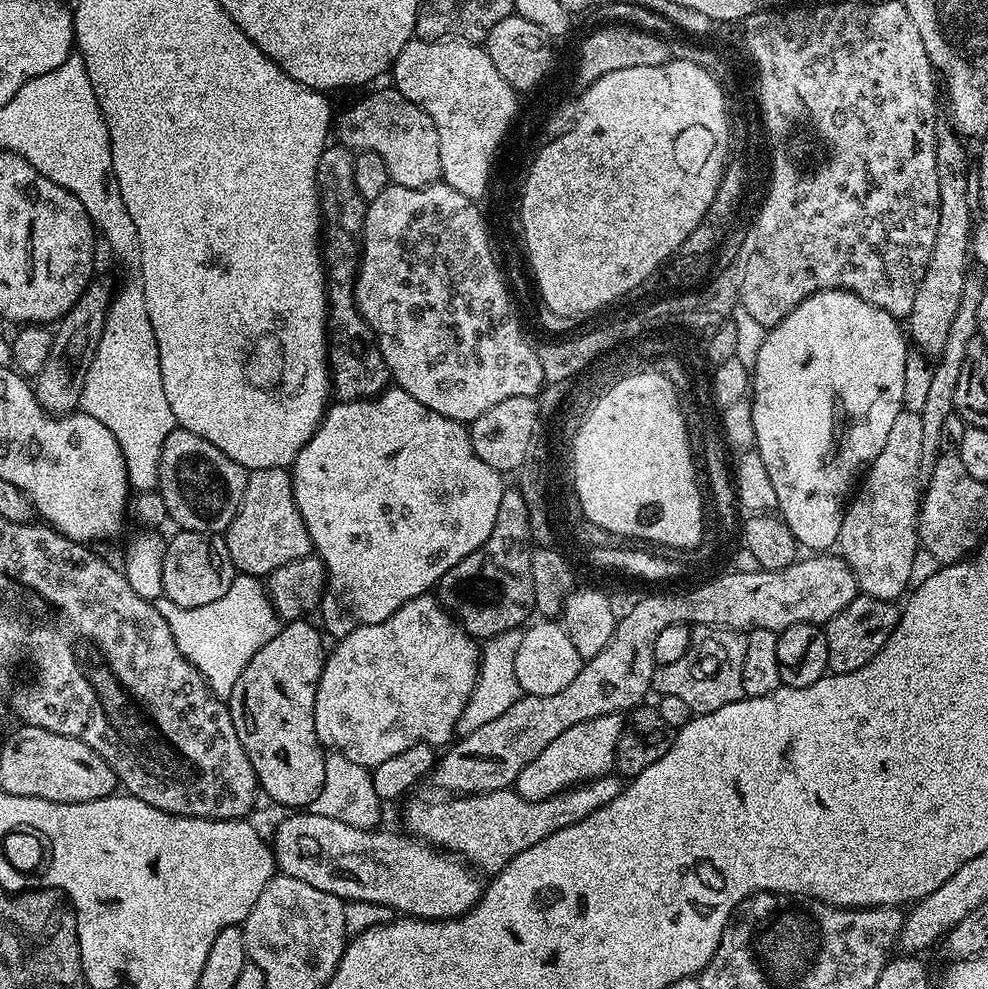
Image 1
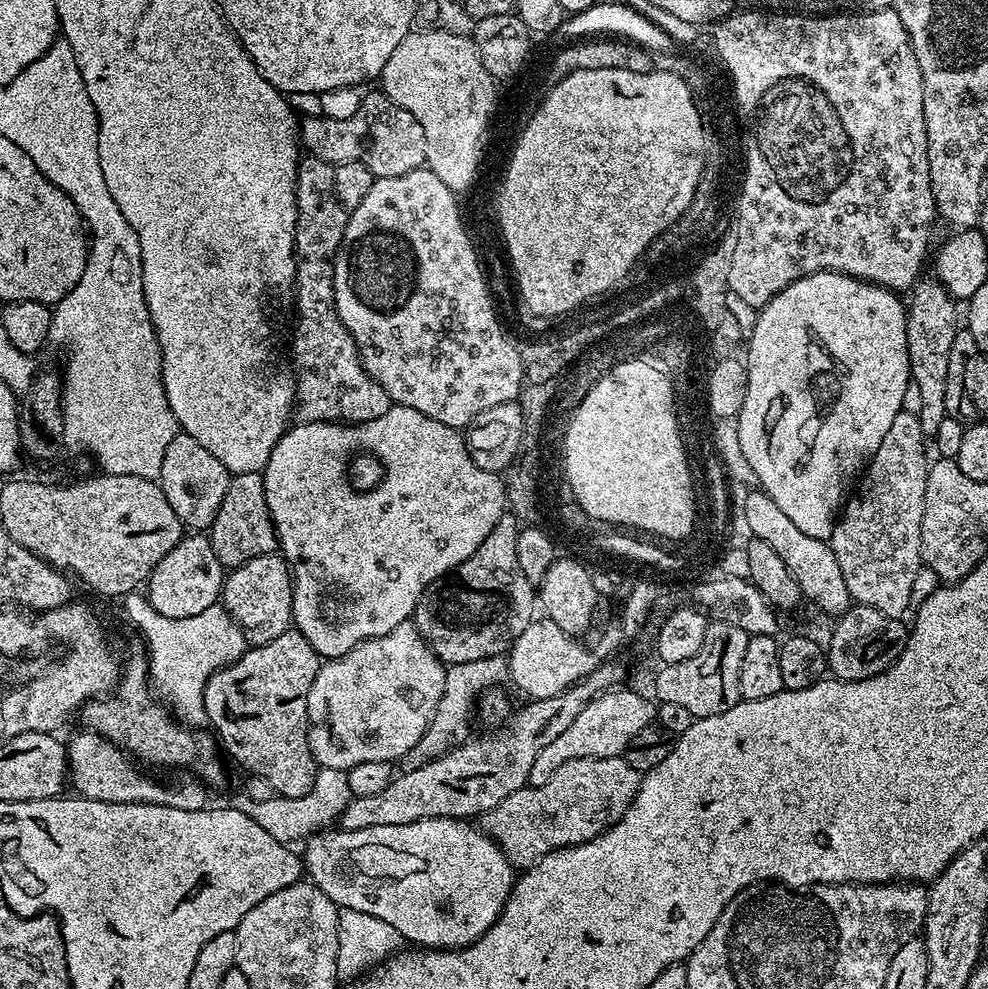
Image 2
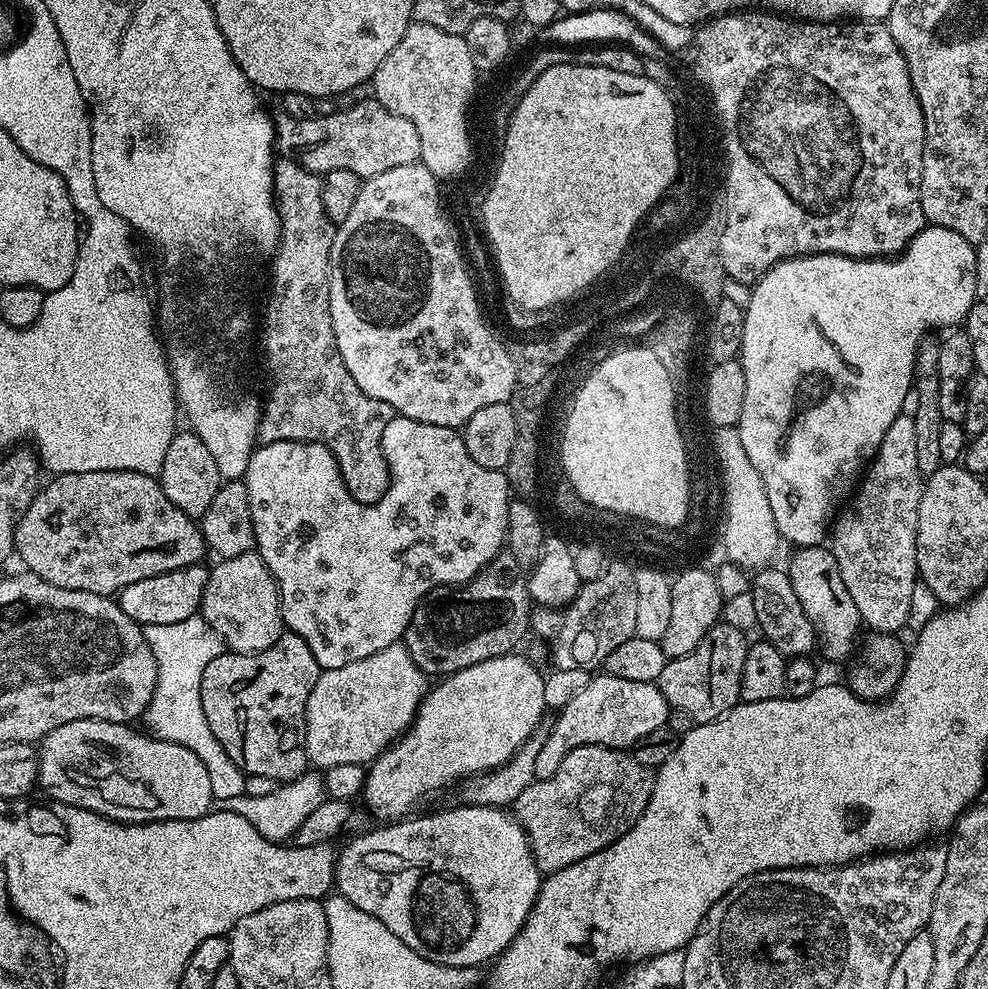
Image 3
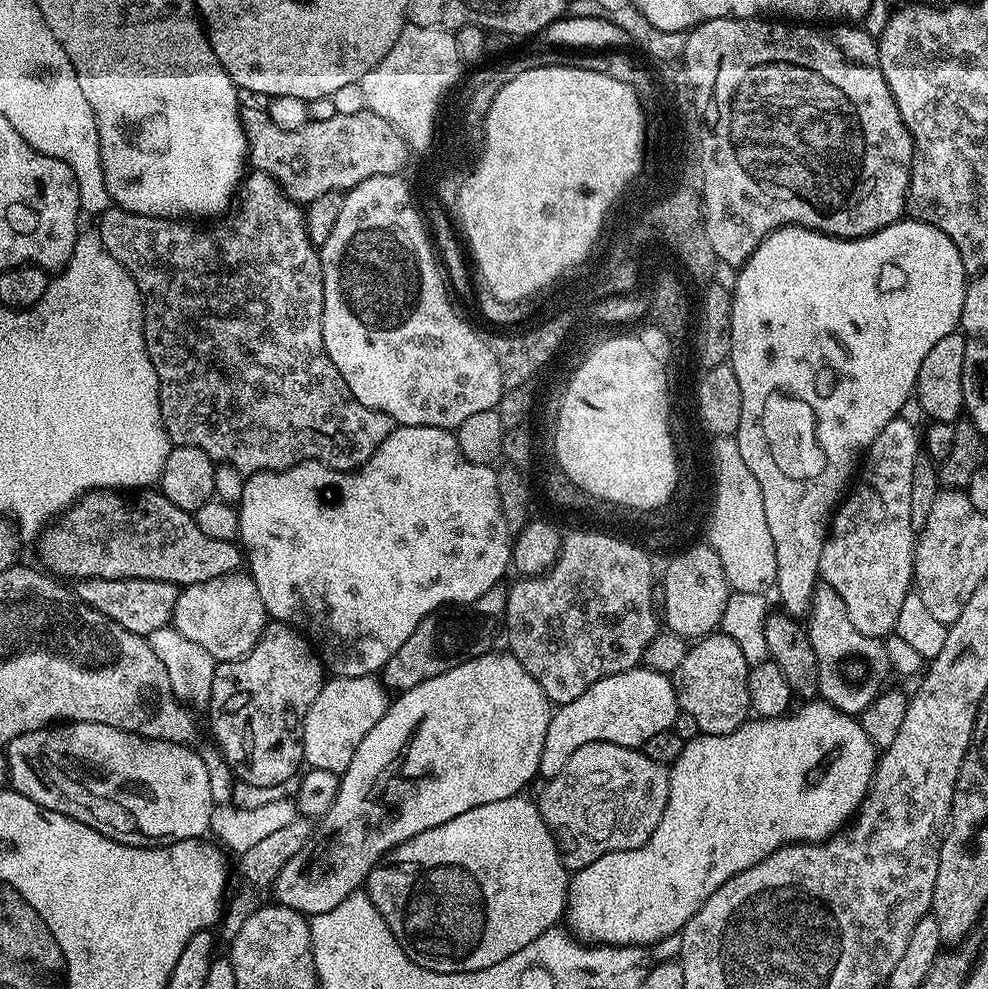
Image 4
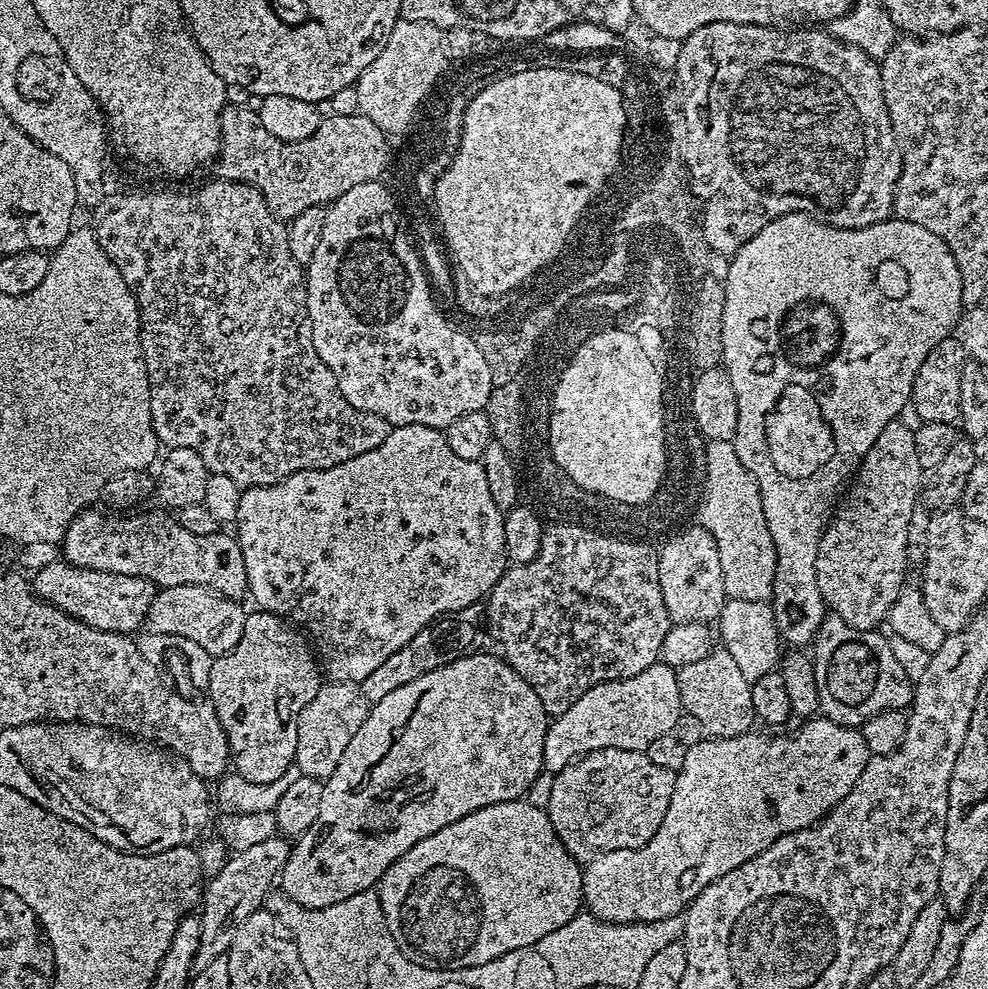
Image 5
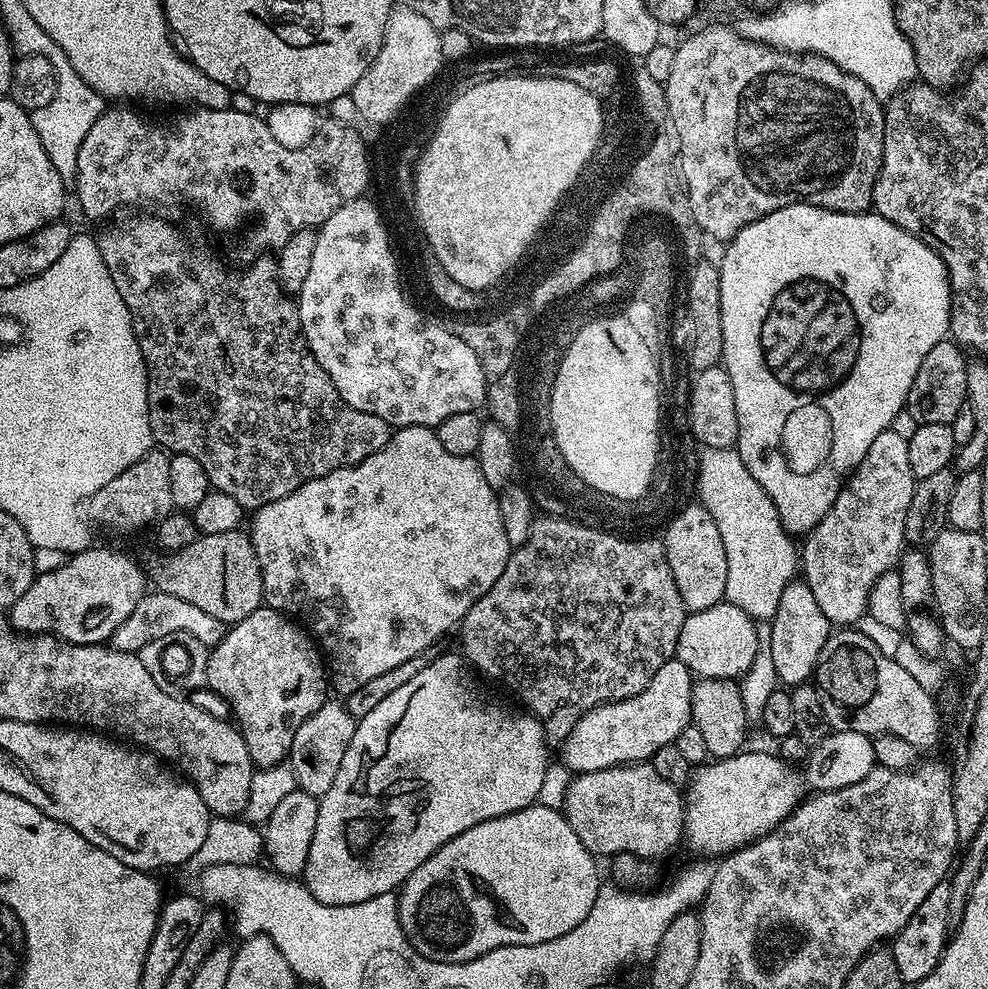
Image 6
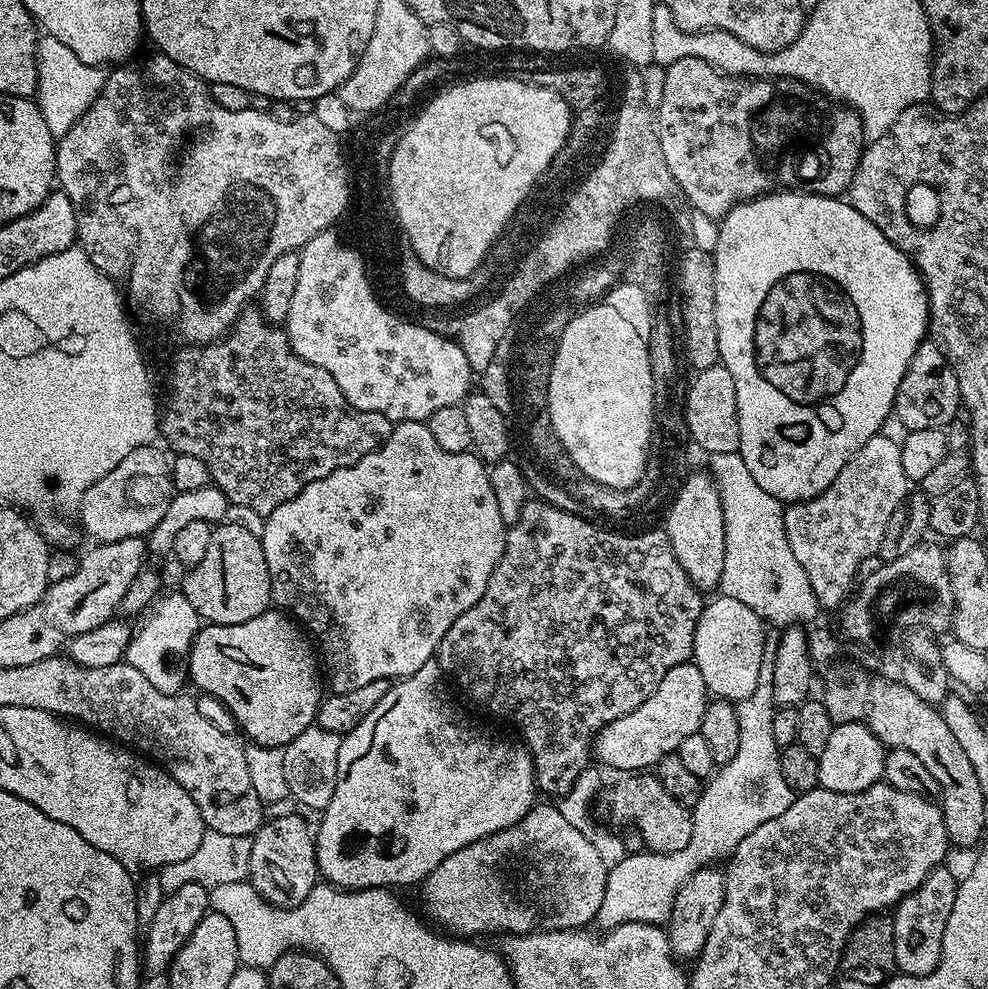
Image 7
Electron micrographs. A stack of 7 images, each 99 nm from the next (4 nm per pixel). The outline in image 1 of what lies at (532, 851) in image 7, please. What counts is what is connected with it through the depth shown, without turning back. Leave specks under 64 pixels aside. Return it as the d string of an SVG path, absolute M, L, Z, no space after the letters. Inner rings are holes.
M300 810L285 816L288 817L276 828L276 844L274 840L277 869L290 878L310 882L310 886L318 886L318 890L326 890L342 901L361 900L367 904L383 904L391 908L393 913L408 918L455 920L480 900L481 877L463 859L445 854L411 835L399 836L396 832L346 826L346 822L338 822L338 818L322 817L311 810Z

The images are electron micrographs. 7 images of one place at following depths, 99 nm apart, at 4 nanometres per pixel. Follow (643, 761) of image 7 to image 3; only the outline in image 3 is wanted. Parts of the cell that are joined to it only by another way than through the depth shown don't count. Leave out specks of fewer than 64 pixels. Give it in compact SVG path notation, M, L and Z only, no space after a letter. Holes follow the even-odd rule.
M607 674L596 675L591 677L593 680L585 688L578 689L569 698L560 717L550 724L546 742L542 742L542 751L534 762L537 777L550 778L550 774L562 766L562 758L566 758L570 750L578 750L578 746L597 744L628 750L646 738L646 734L667 725L670 709L655 684L630 682L627 678L614 678Z

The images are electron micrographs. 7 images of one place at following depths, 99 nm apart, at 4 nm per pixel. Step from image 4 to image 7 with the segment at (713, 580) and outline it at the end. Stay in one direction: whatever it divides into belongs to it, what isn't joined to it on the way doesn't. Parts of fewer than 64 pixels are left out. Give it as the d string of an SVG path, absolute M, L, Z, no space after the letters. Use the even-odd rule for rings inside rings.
M693 471L685 480L680 493L668 507L662 528L668 533L668 541L674 550L674 558L678 558L678 566L686 570L690 582L701 590L719 589L723 559L726 558L726 530L723 528L719 490L707 471Z

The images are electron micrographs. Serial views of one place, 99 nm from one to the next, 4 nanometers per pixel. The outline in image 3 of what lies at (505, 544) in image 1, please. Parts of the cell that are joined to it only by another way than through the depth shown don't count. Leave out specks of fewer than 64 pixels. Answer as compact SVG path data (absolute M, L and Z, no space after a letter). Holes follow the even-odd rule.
M501 551L500 555L493 558L473 580L463 585L464 596L460 596L460 592L459 587L449 586L428 593L412 616L410 630L402 637L403 646L410 654L410 658L414 658L416 665L429 678L450 676L478 662L509 655L515 649L512 647L523 638L524 631L526 633L529 631L534 611L533 598L528 592L528 577L525 569L517 565L511 552Z

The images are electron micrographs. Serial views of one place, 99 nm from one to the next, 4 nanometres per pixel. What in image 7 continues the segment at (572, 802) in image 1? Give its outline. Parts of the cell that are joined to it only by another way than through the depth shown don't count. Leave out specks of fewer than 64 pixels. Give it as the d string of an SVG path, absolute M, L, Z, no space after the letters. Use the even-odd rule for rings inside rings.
M628 774L613 786L608 792L608 816L616 824L632 824L637 834L644 839L644 847L649 852L677 852L690 842L692 837L692 813L685 805L681 804L658 783L652 774Z

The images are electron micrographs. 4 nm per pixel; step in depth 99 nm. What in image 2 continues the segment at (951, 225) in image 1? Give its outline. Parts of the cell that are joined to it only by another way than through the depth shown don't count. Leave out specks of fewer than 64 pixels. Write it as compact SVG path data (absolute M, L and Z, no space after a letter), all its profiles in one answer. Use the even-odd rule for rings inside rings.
M921 279L911 289L912 304L910 300L906 308L908 314L908 321L906 322L906 350L908 351L908 375L910 381L919 387L922 397L922 410L919 414L920 425L925 437L935 438L938 434L938 425L948 415L948 411L946 410L946 378L948 377L950 366L954 362L952 347L956 344L956 335L962 332L962 312L961 309L960 312L956 309L958 307L957 301L944 284L939 279L931 279Z

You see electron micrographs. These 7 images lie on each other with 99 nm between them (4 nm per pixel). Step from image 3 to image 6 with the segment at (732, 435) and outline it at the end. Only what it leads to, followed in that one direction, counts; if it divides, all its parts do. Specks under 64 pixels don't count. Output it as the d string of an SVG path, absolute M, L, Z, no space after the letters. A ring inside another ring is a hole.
M710 447L701 449L697 469L696 492L699 501L714 518L715 525L726 549L727 584L724 591L727 603L736 605L755 620L770 620L777 612L778 599L798 570L798 548L795 541L784 530L783 520L778 518L777 508L771 496L758 485L754 476L746 469L736 448Z

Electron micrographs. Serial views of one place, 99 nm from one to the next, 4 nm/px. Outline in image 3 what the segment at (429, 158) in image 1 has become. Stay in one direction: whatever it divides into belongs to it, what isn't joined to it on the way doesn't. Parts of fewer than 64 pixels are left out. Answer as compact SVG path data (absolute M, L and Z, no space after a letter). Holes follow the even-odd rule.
M375 98L360 100L349 106L345 112L332 112L329 116L308 116L303 120L300 116L276 116L275 147L281 157L298 162L306 170L323 174L330 170L354 170L361 178L377 176L382 170L394 170L394 166L415 164L420 159L420 143L418 130L414 130L414 122L402 114L394 114L382 106Z

